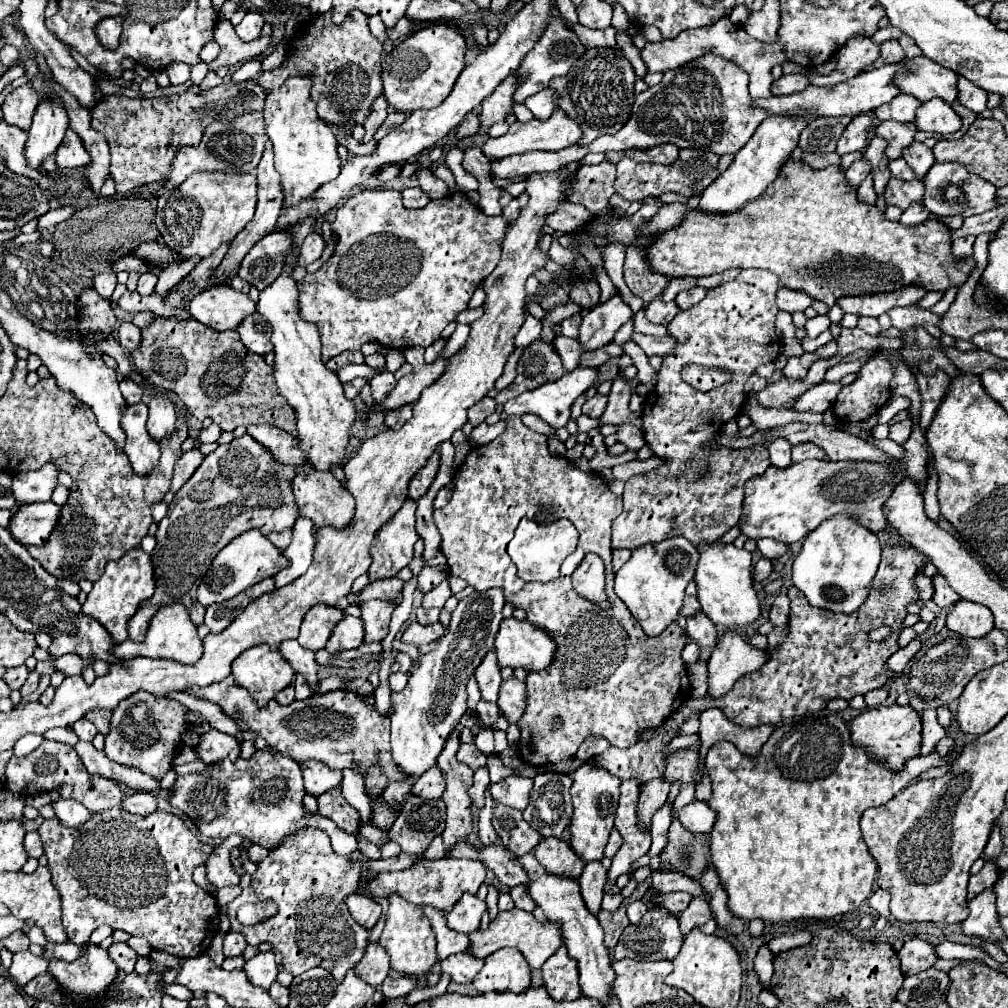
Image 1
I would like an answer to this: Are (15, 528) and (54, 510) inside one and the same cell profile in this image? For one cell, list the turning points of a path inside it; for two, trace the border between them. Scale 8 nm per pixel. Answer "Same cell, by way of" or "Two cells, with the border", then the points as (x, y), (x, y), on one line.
Same cell, by way of (29, 512)

